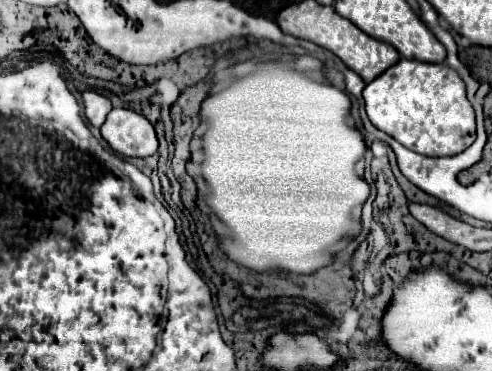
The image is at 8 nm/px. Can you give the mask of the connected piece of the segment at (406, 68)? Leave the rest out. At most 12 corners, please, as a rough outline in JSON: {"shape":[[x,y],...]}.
{"shape":[[400,58],[362,96],[370,122],[418,154],[476,138],[444,62]]}

